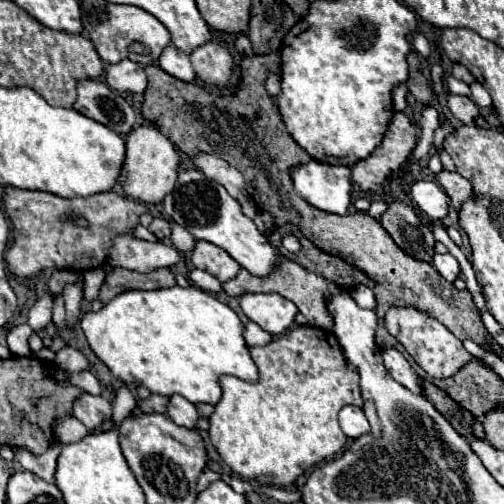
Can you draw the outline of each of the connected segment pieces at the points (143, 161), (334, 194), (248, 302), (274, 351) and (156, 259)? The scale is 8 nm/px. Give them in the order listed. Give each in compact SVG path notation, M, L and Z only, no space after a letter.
M157 122L141 124L127 134L127 158L121 172L121 184L129 198L145 204L157 204L169 194L177 182L181 156L177 146L159 130Z
M319 160L297 166L293 172L293 184L297 194L311 206L345 214L351 204L351 172L347 166L331 166Z
M277 292L243 294L239 298L239 304L245 316L259 324L269 334L285 332L295 320L295 314L299 312L291 300L283 298Z
M297 326L291 332L271 340L267 346L249 348L249 354L259 368L259 380L245 382L231 376L219 378L223 396L209 418L209 438L223 462L241 478L253 478L261 484L289 486L305 470L345 448L347 436L337 422L337 412L347 404L363 406L359 372L349 368L339 340L333 338L331 346L329 332L315 326Z
M123 234L115 238L115 246L107 262L113 266L137 270L137 272L153 272L159 268L169 268L179 260L181 260L181 254L175 246L167 246L163 242L151 244L151 242Z

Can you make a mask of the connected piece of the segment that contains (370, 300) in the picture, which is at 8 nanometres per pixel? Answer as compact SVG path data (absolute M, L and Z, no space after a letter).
M355 286L353 290L351 290L351 298L361 306L361 308L375 308L375 294L373 294L373 290L371 288L367 288L367 286Z

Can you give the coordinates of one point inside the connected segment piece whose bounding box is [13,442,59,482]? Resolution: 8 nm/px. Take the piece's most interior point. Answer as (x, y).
(44, 466)

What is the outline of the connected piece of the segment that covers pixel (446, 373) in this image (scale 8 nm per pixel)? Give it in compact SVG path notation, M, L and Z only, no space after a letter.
M391 308L385 314L385 326L391 336L395 336L405 346L413 360L433 378L449 378L451 374L461 370L461 366L475 358L463 348L463 344L459 344L459 340L451 332L445 332L443 324L415 308Z

